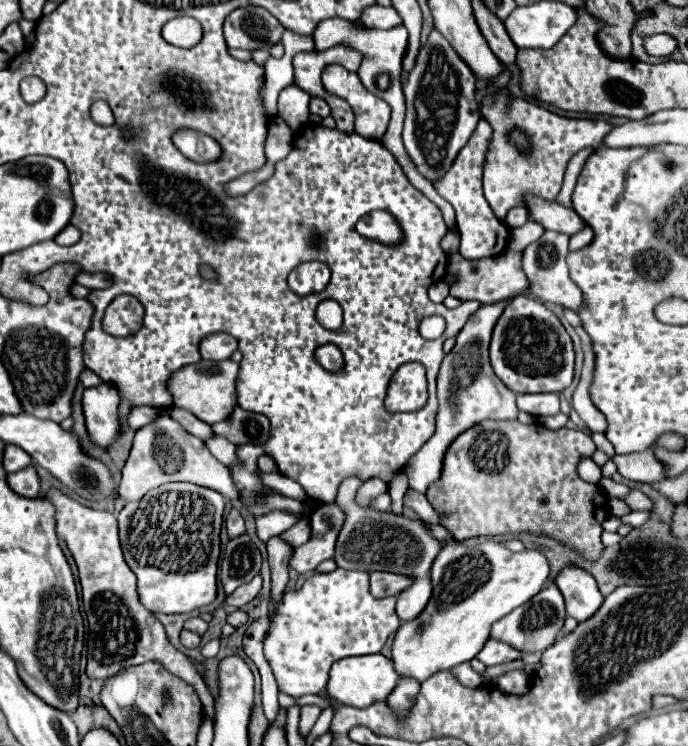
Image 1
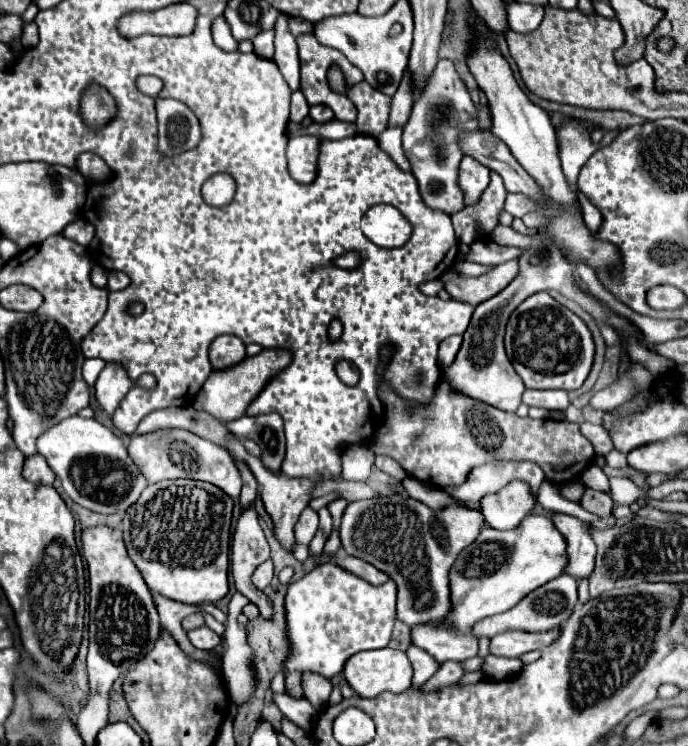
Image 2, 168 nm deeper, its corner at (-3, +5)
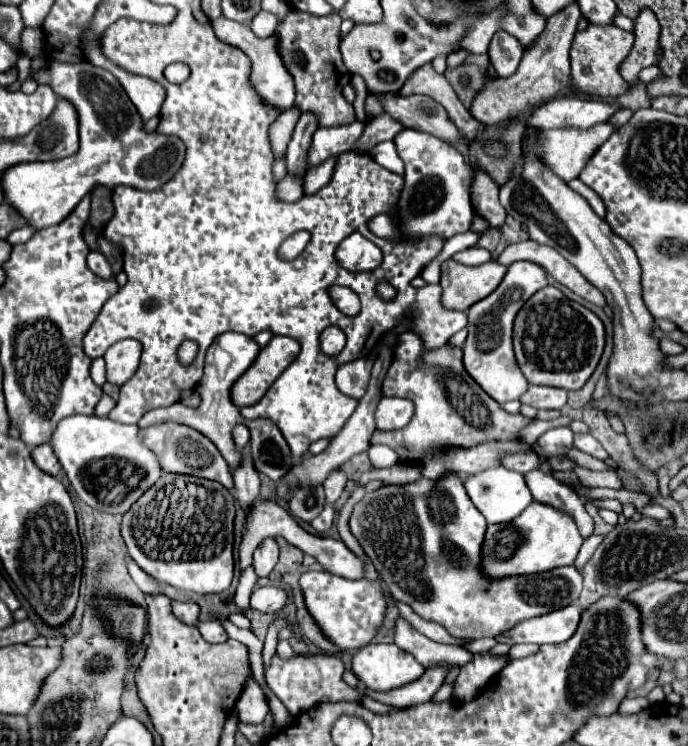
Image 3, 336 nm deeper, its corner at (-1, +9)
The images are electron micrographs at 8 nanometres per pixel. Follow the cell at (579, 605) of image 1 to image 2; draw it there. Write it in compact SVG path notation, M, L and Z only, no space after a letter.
M553 514L553 524L563 532L569 548L567 574L573 578L589 578L595 566L595 542L589 534L589 524L567 514Z

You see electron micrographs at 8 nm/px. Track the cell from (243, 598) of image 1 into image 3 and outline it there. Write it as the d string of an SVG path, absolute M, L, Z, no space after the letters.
M265 538L257 550L255 550L255 556L253 556L253 568L255 568L255 574L259 578L267 578L269 572L275 568L277 564L277 556L279 556L279 548L275 544L273 538Z

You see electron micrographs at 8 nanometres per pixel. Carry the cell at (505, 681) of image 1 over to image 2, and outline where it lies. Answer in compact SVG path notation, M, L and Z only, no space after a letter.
M489 654L481 664L485 678L491 678L491 680L505 680L507 676L515 676L519 668L523 668L523 662L519 658L503 658L493 654Z

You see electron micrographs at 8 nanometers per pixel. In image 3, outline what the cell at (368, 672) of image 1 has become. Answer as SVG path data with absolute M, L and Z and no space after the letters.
M367 644L353 656L353 674L377 692L405 686L423 672L425 668L395 644Z

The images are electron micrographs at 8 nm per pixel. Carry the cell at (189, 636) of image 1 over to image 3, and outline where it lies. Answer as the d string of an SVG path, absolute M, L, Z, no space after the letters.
M217 620L199 622L197 628L199 628L201 636L203 636L207 642L225 642L225 640L227 640L227 634L225 634L223 626L221 626Z

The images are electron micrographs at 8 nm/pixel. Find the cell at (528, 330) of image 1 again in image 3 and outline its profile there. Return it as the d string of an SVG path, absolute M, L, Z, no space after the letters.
M555 286L535 292L515 316L513 348L529 384L579 390L593 374L605 346L603 322L585 306L565 298Z

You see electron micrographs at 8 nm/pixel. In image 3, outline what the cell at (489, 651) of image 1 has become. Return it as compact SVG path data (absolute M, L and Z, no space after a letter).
M567 606L555 612L549 612L545 616L529 618L511 628L509 632L503 632L497 636L497 642L501 644L559 644L573 636L577 624L579 624L581 608L579 606Z

